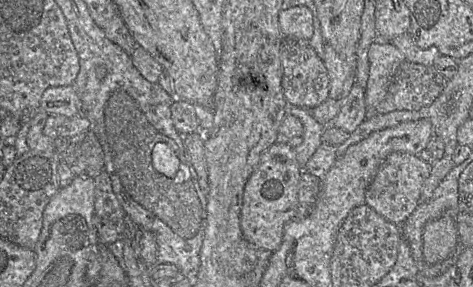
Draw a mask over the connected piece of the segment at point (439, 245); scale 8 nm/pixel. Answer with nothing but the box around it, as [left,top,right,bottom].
[423,213,457,264]

